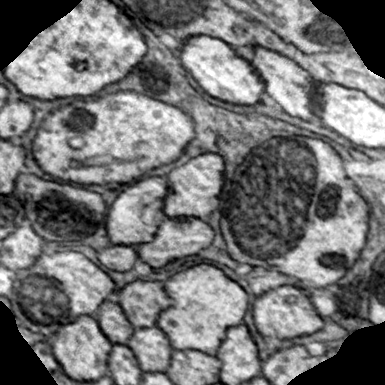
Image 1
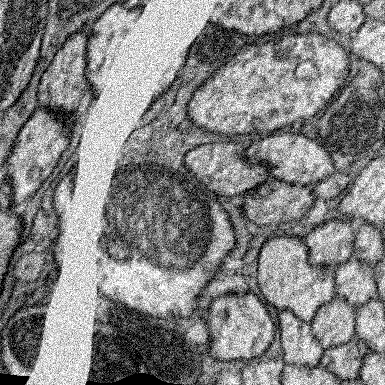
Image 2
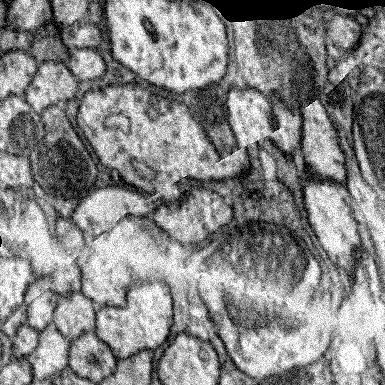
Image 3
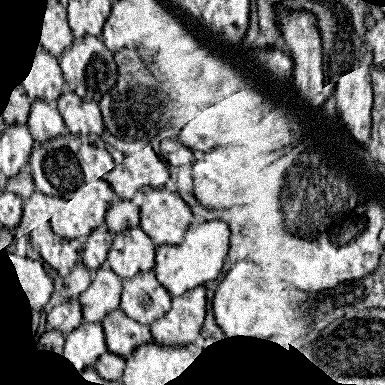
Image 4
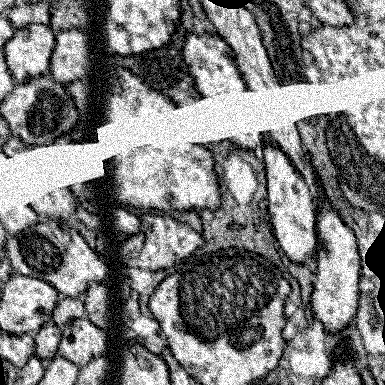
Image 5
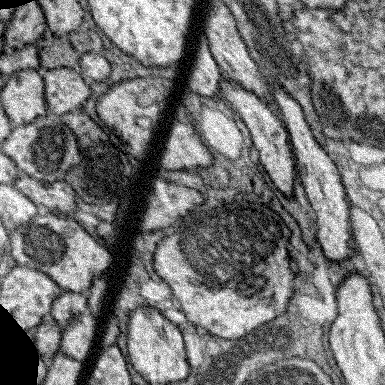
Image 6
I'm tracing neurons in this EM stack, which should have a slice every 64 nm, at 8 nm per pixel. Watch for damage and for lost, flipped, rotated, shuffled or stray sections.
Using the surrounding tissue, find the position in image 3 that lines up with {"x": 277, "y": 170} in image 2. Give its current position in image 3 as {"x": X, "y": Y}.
{"x": 148, "y": 207}

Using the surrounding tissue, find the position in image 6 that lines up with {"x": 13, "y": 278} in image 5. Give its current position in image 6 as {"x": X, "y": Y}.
{"x": 11, "y": 269}

